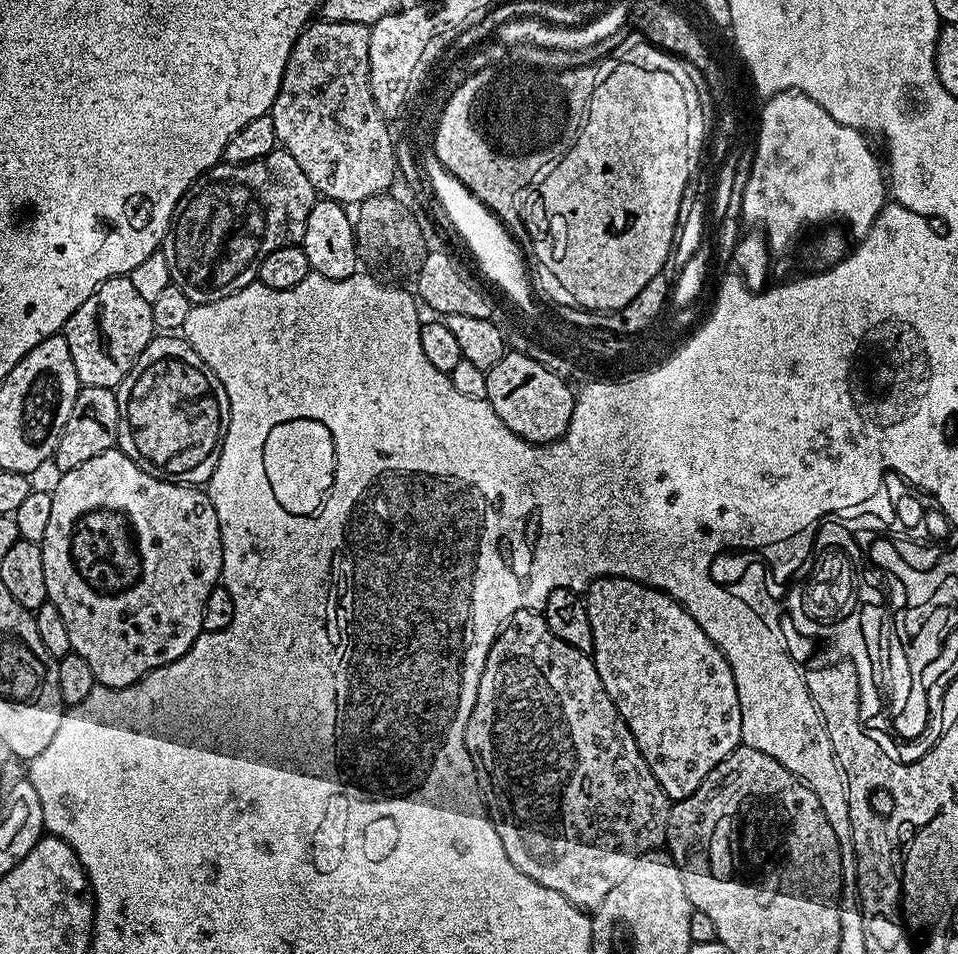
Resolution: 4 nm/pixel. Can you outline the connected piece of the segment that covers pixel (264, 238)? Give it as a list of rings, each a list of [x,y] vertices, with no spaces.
[[[277,150],[266,154],[261,160],[246,162],[245,164],[226,164],[223,162],[215,164],[176,203],[176,212],[172,215],[172,223],[169,224],[168,233],[164,236],[162,251],[166,258],[166,266],[170,266],[172,283],[178,286],[178,290],[182,290],[182,294],[186,294],[186,298],[192,300],[193,305],[209,304],[242,290],[247,284],[253,283],[259,277],[262,258],[266,258],[266,254],[270,254],[270,250],[278,250],[287,244],[300,244],[303,241],[306,218],[310,218],[310,210],[316,205],[317,199],[316,188],[310,182],[310,178],[306,178],[306,174],[302,174],[302,166],[298,166],[298,162],[294,162],[294,158],[289,152]]]

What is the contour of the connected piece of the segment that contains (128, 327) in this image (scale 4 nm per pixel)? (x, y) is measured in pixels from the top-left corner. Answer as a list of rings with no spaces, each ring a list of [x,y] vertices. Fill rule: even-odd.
[[[131,275],[111,276],[96,287],[94,294],[90,294],[90,298],[86,298],[78,310],[74,310],[74,314],[64,323],[62,334],[66,338],[66,346],[70,346],[70,358],[74,358],[74,370],[78,370],[81,385],[115,390],[134,366],[138,354],[142,354],[142,350],[146,350],[152,341],[152,306],[146,302],[146,298],[142,298],[142,294],[138,294],[138,290],[134,290]]]

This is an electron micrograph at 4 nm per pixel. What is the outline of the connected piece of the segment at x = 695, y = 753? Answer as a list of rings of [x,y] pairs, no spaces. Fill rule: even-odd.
[[[602,576],[599,580],[593,580],[586,589],[586,603],[590,614],[590,630],[594,634],[594,646],[590,655],[596,662],[598,678],[602,682],[606,694],[610,694],[614,706],[620,717],[626,722],[630,734],[634,734],[634,742],[638,746],[646,766],[650,766],[654,778],[658,778],[658,786],[662,786],[669,801],[675,802],[694,794],[694,790],[698,790],[698,786],[702,786],[706,774],[710,774],[710,770],[714,770],[714,766],[718,766],[718,762],[722,762],[742,744],[742,710],[738,702],[738,686],[734,682],[734,674],[730,670],[728,660],[718,645],[708,637],[706,630],[702,630],[702,626],[698,626],[698,622],[694,622],[694,618],[690,618],[688,611],[673,596],[667,596],[665,592],[650,588],[646,584],[639,584],[637,580],[628,580],[624,576]]]

